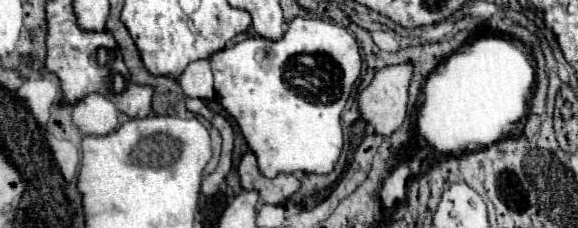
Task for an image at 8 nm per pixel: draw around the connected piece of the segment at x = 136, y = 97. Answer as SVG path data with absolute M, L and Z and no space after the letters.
M133 84L133 90L125 90L121 94L115 94L115 104L121 112L125 112L131 118L145 118L151 112L151 98L153 98L151 86L139 86Z

